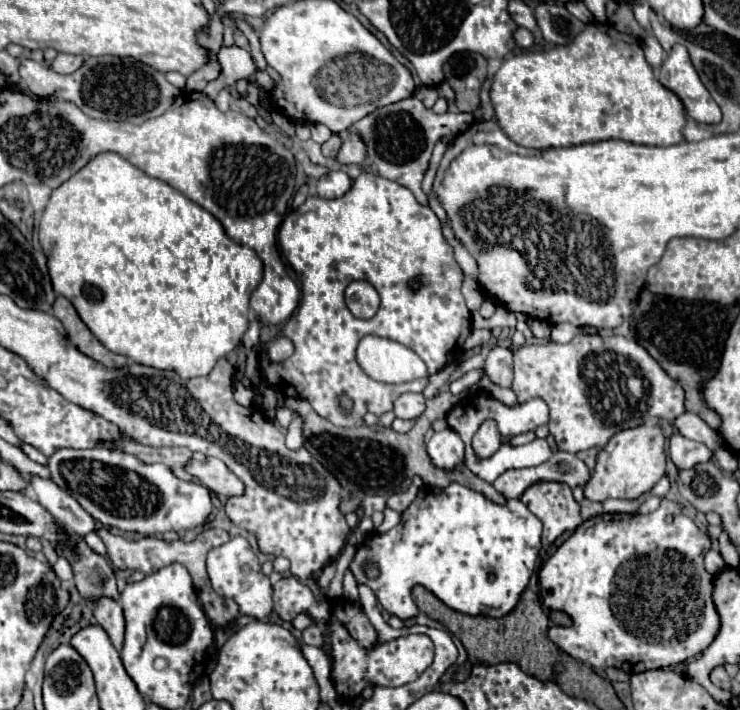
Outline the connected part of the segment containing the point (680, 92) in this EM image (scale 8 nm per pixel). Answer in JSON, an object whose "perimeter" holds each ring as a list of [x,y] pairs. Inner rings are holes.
{"perimeter":[[[674,45],[658,71],[658,81],[674,91],[688,113],[698,123],[720,123],[722,113],[708,89],[702,85],[698,71],[694,69],[688,49],[684,45]]]}

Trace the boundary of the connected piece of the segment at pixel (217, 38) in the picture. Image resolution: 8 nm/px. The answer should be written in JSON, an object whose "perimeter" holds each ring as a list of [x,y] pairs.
{"perimeter":[[[212,17],[210,25],[198,35],[200,45],[204,45],[204,47],[208,47],[210,51],[216,53],[216,49],[222,47],[222,31],[224,31],[224,25],[220,23],[220,19]]]}

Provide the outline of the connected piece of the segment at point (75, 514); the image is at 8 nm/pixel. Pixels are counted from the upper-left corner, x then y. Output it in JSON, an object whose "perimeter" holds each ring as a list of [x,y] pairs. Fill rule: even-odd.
{"perimeter":[[[30,475],[28,483],[38,495],[38,503],[52,513],[56,521],[60,521],[66,529],[78,533],[78,535],[88,535],[90,531],[96,529],[96,521],[92,515],[88,515],[80,503],[68,495],[64,489],[60,489],[52,479],[44,479],[38,475]]]}

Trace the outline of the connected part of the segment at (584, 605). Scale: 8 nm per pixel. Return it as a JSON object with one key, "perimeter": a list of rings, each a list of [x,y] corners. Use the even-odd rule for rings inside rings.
{"perimeter":[[[662,499],[660,507],[648,515],[602,513],[584,521],[538,575],[544,605],[564,611],[572,619],[572,627],[550,627],[548,637],[570,657],[594,669],[618,667],[626,673],[678,665],[700,655],[720,631],[720,615],[712,599],[712,575],[704,569],[704,555],[710,547],[710,537],[680,511],[678,503],[668,499]]]}

